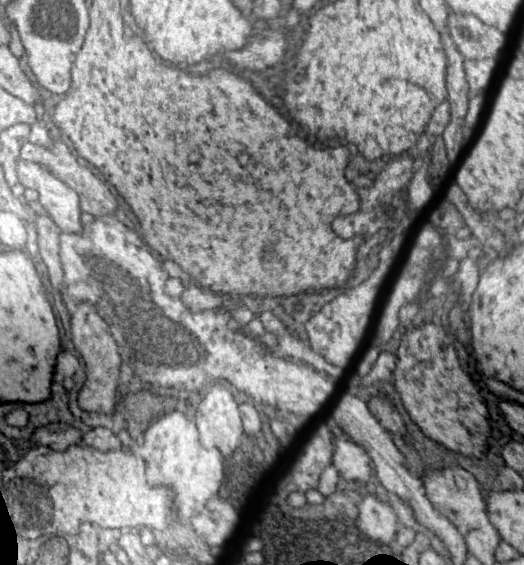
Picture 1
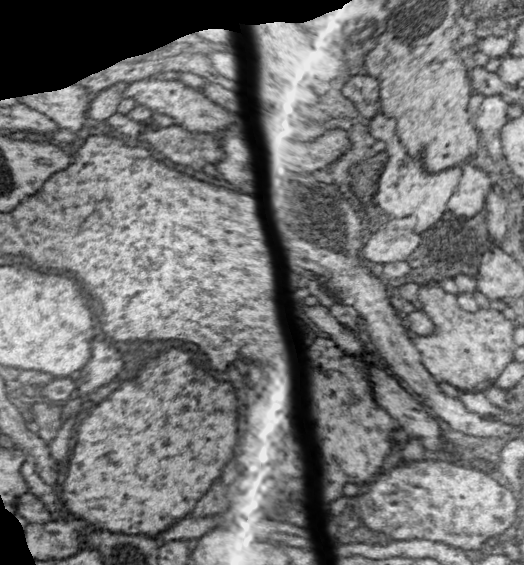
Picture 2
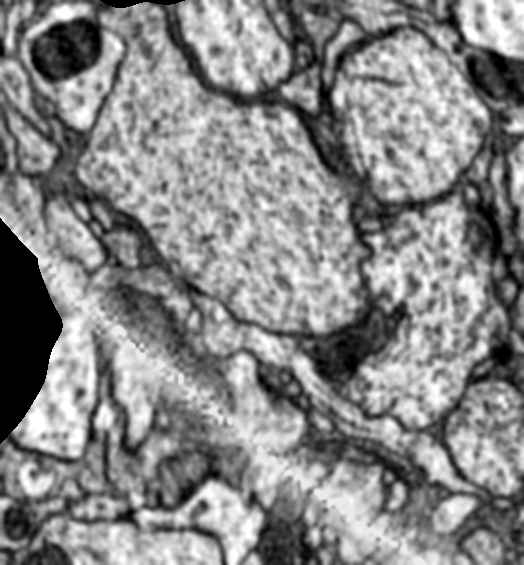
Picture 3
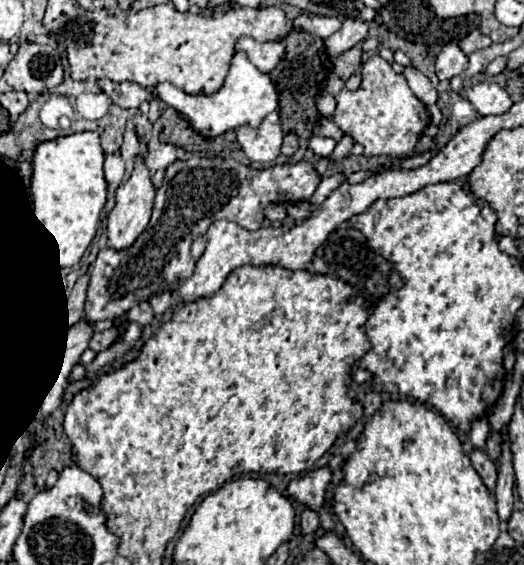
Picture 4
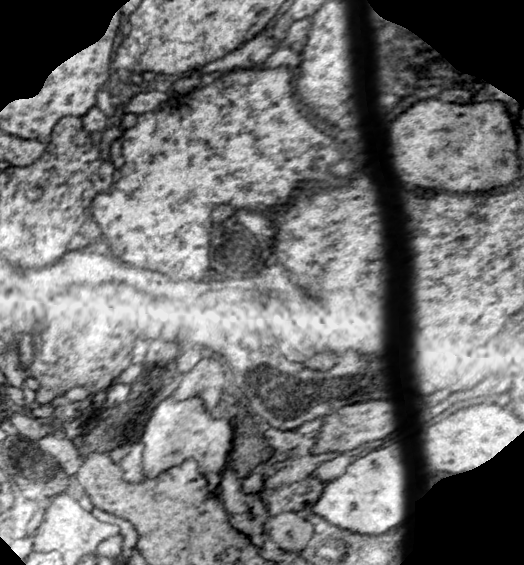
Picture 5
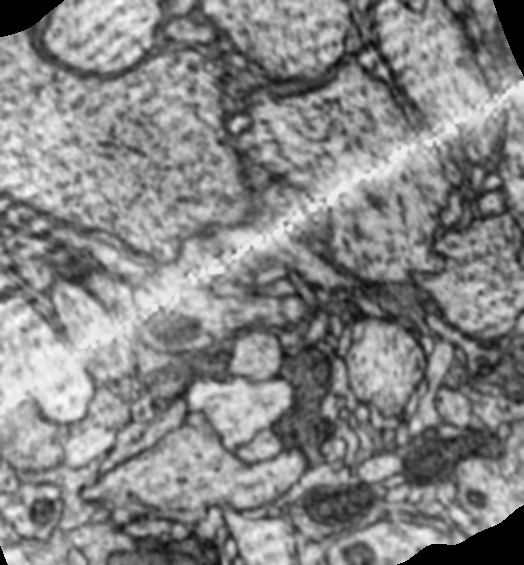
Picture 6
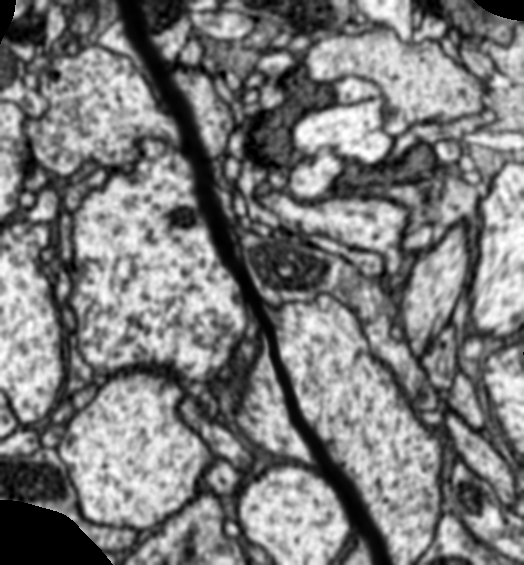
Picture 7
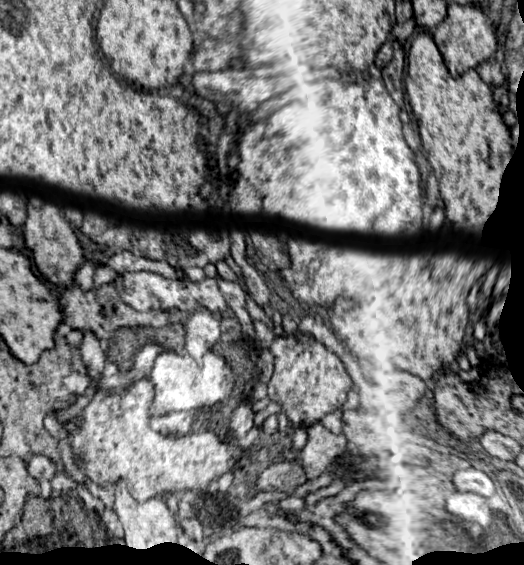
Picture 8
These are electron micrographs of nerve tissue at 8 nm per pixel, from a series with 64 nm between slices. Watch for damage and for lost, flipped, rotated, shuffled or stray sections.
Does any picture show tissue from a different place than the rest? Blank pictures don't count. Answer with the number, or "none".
none

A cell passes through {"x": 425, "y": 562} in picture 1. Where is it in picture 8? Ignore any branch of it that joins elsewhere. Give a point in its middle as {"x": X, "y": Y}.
{"x": 469, "y": 481}

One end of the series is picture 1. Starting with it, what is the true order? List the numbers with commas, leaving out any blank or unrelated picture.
1, 2, 3, 4, 5, 6, 7, 8

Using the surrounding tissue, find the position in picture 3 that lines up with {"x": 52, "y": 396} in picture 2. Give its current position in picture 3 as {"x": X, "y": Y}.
{"x": 303, "y": 38}

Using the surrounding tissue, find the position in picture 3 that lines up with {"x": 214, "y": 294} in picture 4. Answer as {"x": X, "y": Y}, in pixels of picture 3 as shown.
{"x": 210, "y": 288}

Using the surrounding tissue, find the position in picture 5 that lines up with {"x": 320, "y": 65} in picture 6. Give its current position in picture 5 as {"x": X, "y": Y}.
{"x": 316, "y": 74}

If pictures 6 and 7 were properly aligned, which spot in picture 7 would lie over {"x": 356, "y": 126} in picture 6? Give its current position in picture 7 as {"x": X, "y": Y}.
{"x": 134, "y": 302}

